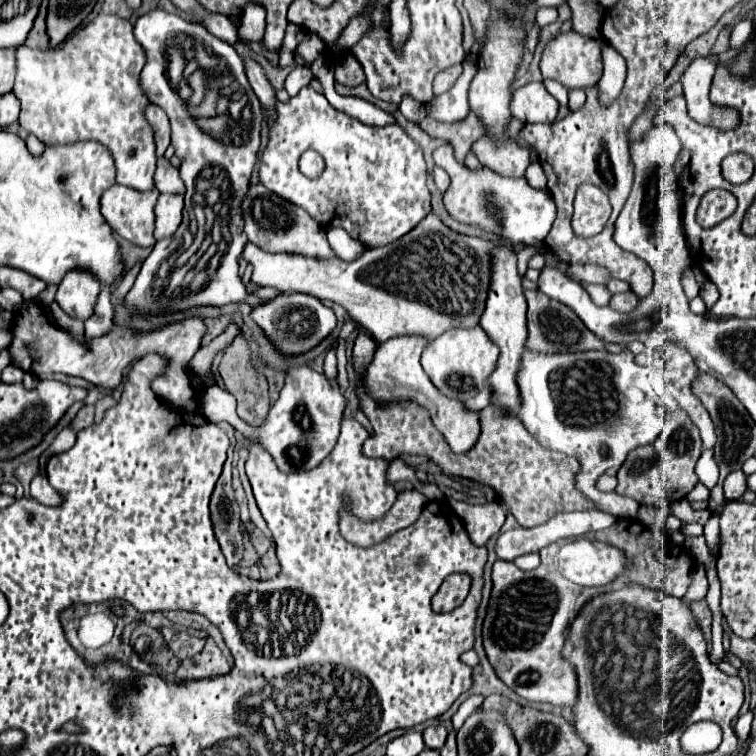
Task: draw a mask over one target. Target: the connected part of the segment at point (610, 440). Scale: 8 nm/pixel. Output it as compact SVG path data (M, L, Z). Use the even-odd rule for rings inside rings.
M525 348L521 358L521 368L517 374L517 386L521 396L519 420L525 428L547 448L557 452L575 456L581 464L581 472L577 476L577 488L597 504L599 510L609 512L613 516L623 518L637 518L639 504L633 498L619 496L617 492L601 492L597 490L597 478L611 466L621 466L627 454L639 446L651 444L663 428L665 410L651 386L651 372L649 368L637 366L633 362L631 350L621 350L619 354L609 354L605 350L597 352L575 352L575 354L539 354Z

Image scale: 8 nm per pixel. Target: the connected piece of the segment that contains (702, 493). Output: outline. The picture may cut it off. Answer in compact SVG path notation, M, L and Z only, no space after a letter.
M697 484L685 498L687 498L687 502L703 502L709 498L709 490L703 484Z

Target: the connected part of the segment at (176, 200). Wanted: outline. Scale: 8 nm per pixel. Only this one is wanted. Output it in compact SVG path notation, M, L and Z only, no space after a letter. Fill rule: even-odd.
M161 194L155 206L155 238L173 236L183 218L183 196L181 194Z

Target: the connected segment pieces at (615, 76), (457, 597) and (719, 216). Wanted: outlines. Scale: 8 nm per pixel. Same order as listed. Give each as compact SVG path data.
M603 42L603 64L605 64L605 70L599 80L599 100L601 104L609 104L611 98L617 98L623 88L625 60Z
M449 574L437 594L431 600L431 606L435 612L449 612L463 604L465 596L471 588L471 576L469 574Z
M711 190L703 196L701 206L697 210L697 222L705 228L719 224L727 216L731 216L737 208L737 200L731 192L725 190Z

